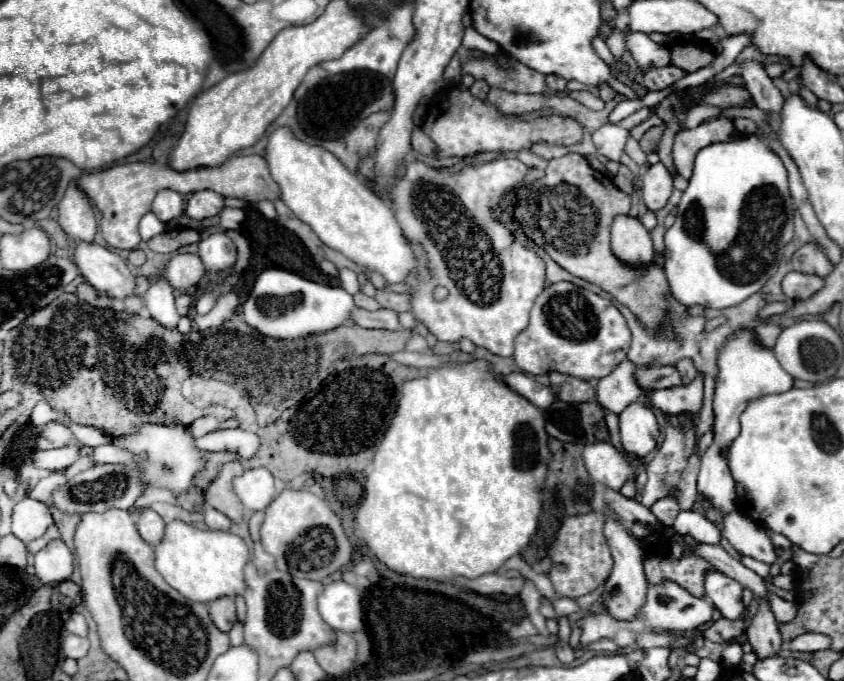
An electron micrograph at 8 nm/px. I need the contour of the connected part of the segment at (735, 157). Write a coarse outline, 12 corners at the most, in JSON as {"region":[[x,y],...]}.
{"region":[[750,135],[698,151],[664,273],[734,307],[794,235],[786,167]]}

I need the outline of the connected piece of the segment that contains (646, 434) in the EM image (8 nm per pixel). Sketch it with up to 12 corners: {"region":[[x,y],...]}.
{"region":[[632,403],[620,413],[626,453],[656,449],[658,423],[650,407]]}

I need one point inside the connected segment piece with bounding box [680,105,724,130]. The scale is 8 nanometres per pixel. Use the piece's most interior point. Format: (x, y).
(698, 114)

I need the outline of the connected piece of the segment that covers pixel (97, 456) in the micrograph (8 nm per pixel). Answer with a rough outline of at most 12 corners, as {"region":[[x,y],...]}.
{"region":[[112,443],[94,447],[92,463],[126,463],[130,455]]}

